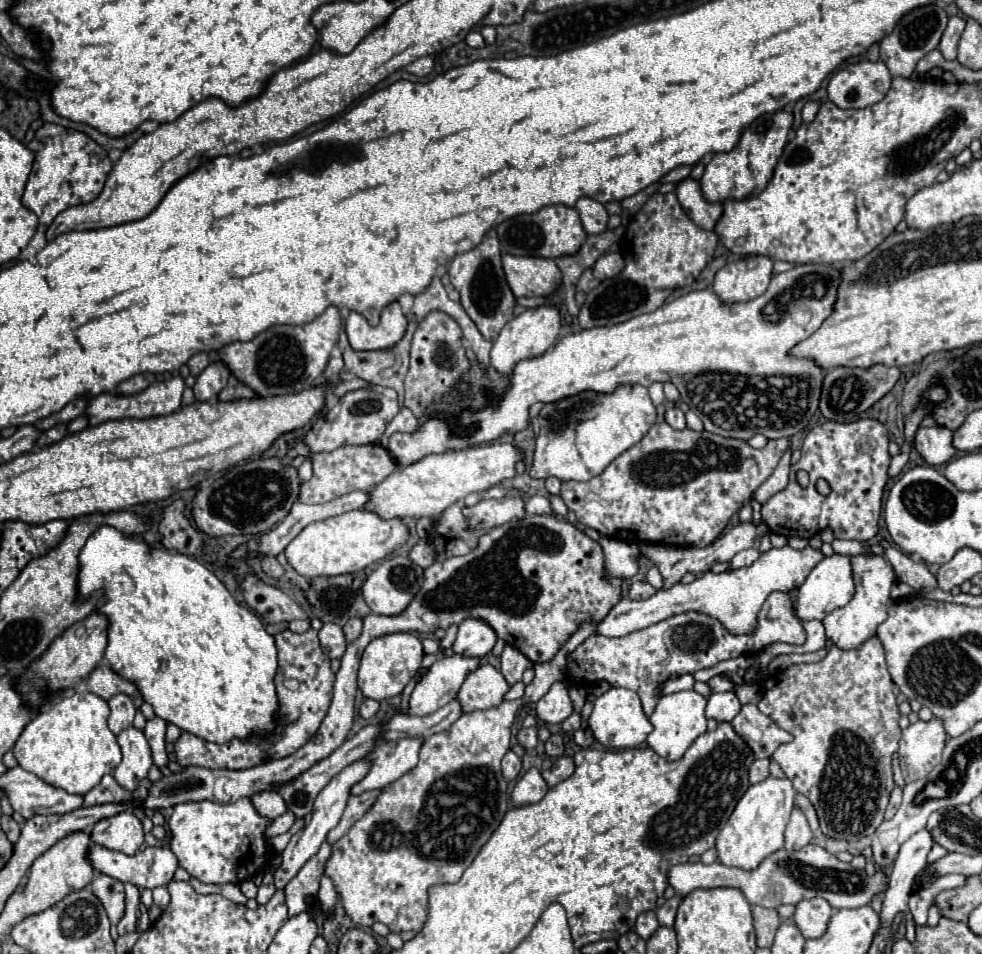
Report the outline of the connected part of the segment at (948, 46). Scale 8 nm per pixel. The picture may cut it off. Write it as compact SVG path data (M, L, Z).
M952 16L948 20L948 26L944 30L944 36L942 36L942 42L940 42L940 52L944 54L946 60L956 60L956 50L958 50L958 42L960 42L960 36L964 32L964 18L958 18L958 16Z

